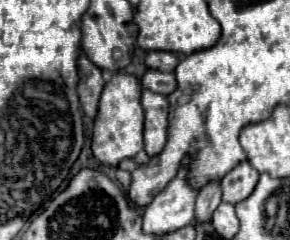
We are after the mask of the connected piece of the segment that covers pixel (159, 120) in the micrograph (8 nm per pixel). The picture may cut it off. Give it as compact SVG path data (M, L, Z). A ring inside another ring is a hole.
M144 91L142 93L142 107L146 111L146 121L144 121L144 151L148 157L156 157L166 141L168 141L168 113L170 113L170 103L168 97L154 93L154 91Z

